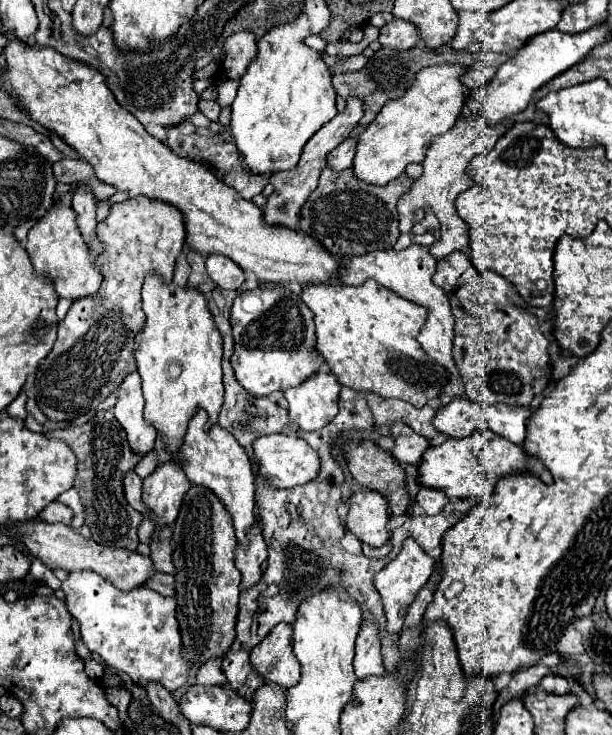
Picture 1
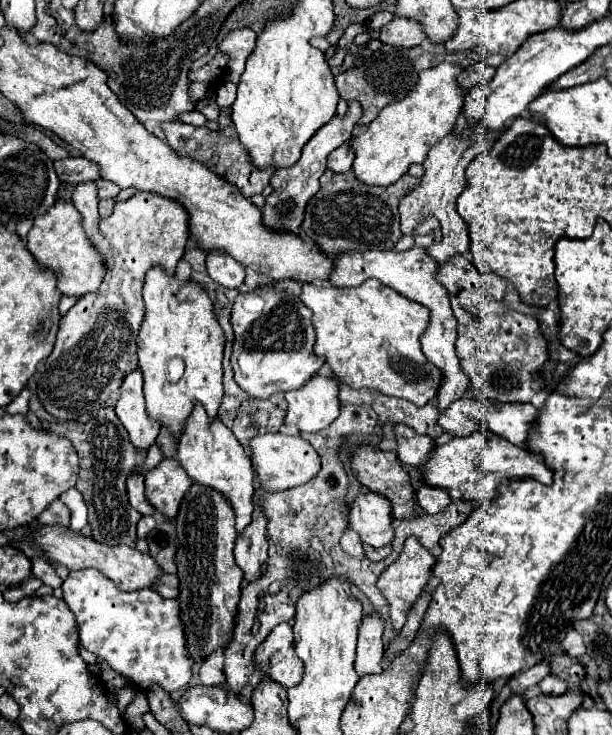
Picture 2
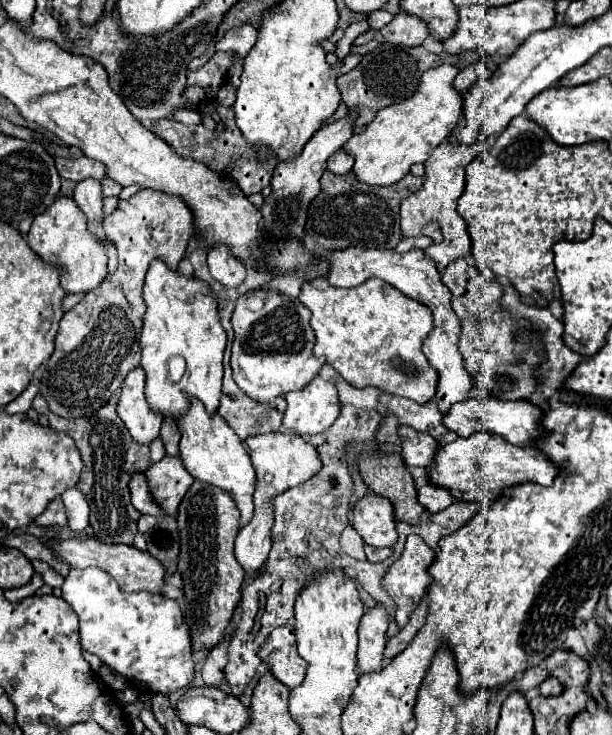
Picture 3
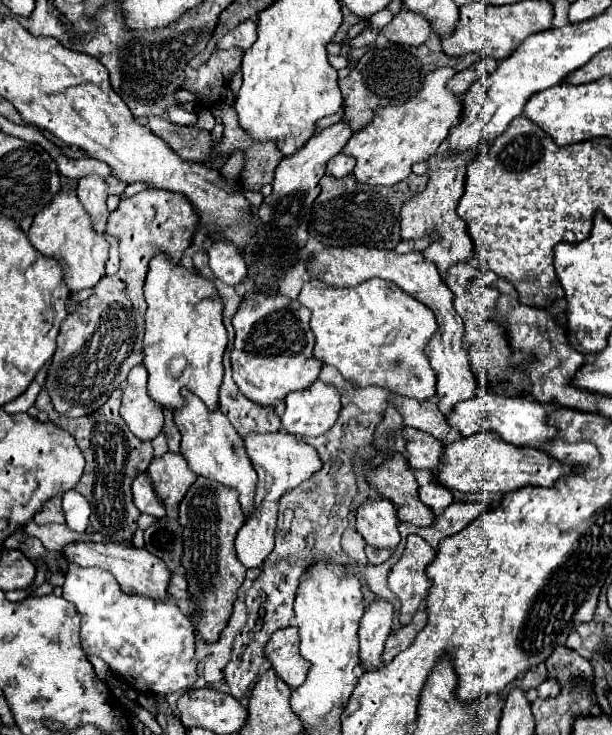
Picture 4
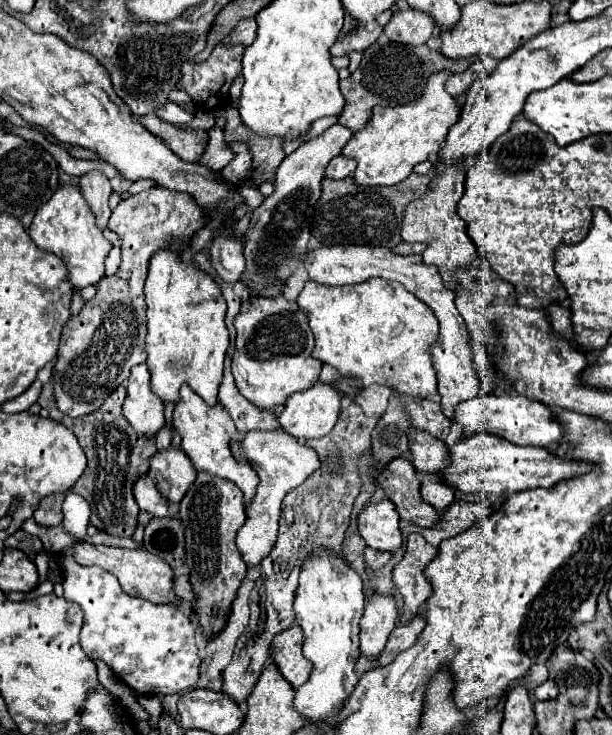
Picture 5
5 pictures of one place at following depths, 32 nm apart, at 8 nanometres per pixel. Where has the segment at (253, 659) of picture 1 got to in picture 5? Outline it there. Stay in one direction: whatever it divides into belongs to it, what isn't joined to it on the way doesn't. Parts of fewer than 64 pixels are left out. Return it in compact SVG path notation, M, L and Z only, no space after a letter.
M298 624L274 636L270 644L270 658L292 688L298 688L304 680L308 680L312 664L302 656L302 630Z

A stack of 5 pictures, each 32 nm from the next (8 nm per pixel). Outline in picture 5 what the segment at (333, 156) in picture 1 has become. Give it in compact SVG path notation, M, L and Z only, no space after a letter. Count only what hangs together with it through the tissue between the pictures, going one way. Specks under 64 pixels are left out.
M338 154L336 158L330 160L330 164L328 164L328 168L326 168L326 178L342 180L342 178L350 176L350 174L354 172L354 168L356 168L356 160Z

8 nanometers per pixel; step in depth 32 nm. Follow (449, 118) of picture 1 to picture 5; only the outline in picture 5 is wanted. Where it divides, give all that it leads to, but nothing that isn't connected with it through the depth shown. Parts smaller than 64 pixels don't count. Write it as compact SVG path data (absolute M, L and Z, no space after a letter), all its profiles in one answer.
M448 70L432 74L428 78L428 88L422 92L422 96L404 106L374 108L370 122L362 130L354 132L342 150L344 156L354 158L358 162L354 170L356 184L394 186L408 178L416 164L428 160L440 150L450 126L454 126L460 116L456 98L444 90L444 82L448 76L452 76L452 72Z

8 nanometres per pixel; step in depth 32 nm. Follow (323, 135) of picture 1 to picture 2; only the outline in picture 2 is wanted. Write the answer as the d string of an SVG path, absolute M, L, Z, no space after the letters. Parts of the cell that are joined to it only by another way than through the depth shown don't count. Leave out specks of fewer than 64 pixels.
M348 102L348 110L344 116L334 116L328 124L324 124L324 128L320 128L320 132L316 132L316 136L312 136L312 140L304 146L304 152L300 156L300 160L296 162L296 166L290 168L278 168L274 172L274 176L270 178L270 184L274 188L274 192L266 198L266 204L262 208L262 218L264 218L264 226L272 228L272 230L286 230L286 232L300 232L300 224L304 218L304 208L308 204L308 200L312 198L312 192L318 192L320 184L320 176L326 170L326 158L332 150L336 150L340 144L344 144L348 138L352 138L352 130L356 126L356 122L362 116L362 108L358 102Z

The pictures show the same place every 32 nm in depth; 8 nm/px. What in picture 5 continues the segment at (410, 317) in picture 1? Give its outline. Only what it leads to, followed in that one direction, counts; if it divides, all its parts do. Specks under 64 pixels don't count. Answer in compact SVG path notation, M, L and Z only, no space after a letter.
M384 278L354 286L322 286L308 280L298 304L310 314L308 322L316 338L312 356L338 368L344 378L358 378L364 386L382 384L420 400L436 394L436 370L428 348L438 336L438 320L402 286Z

